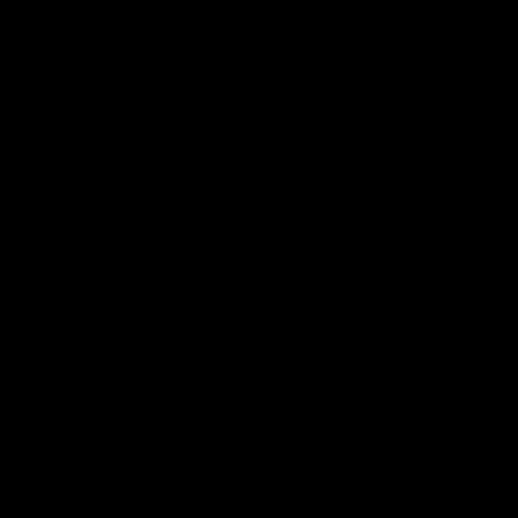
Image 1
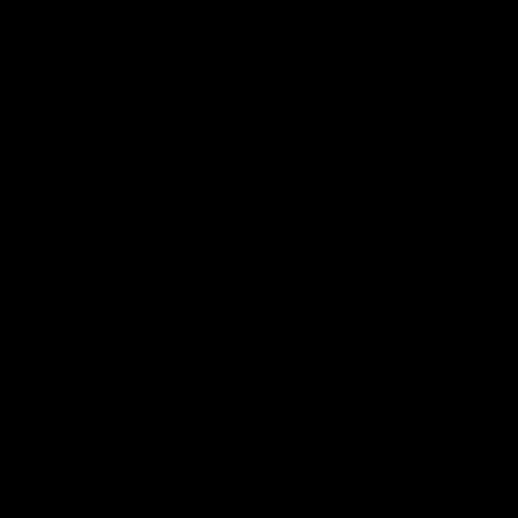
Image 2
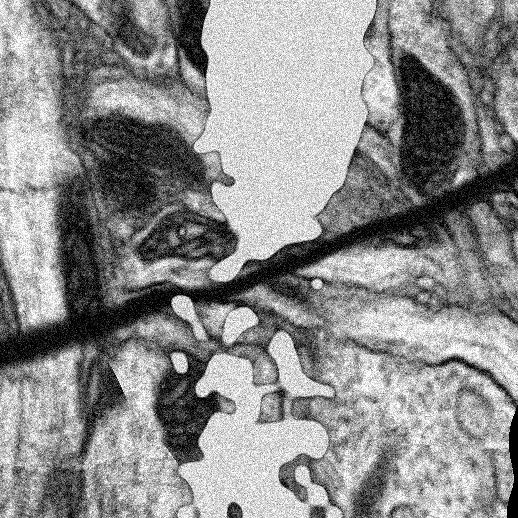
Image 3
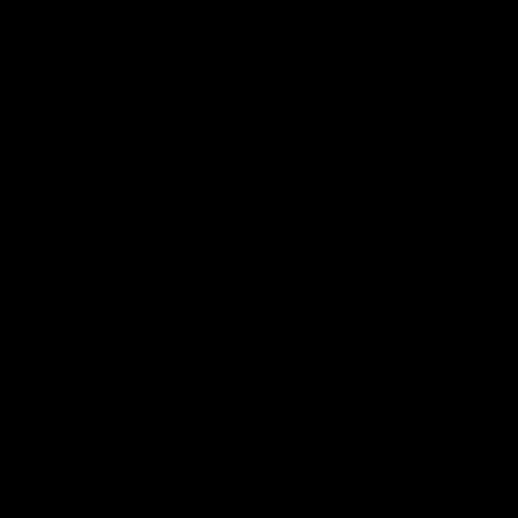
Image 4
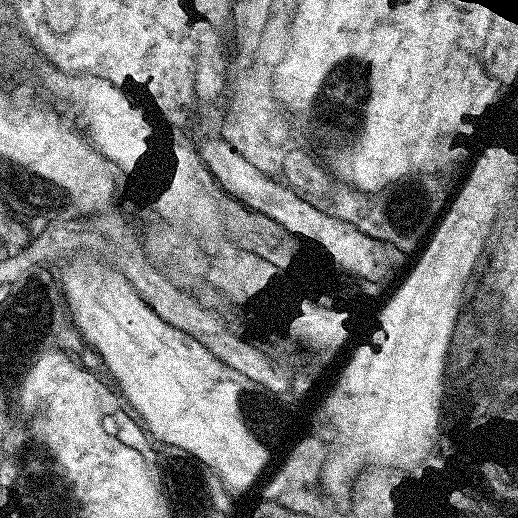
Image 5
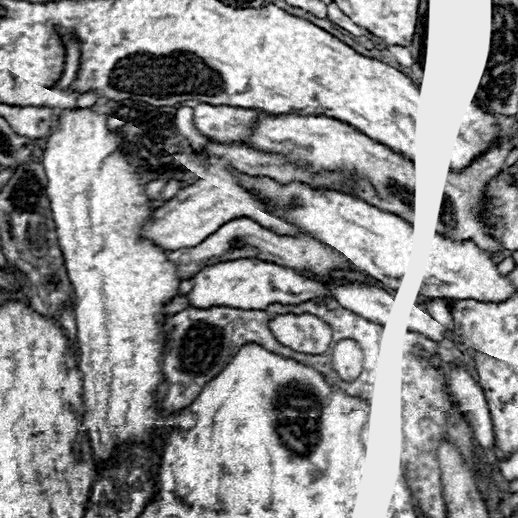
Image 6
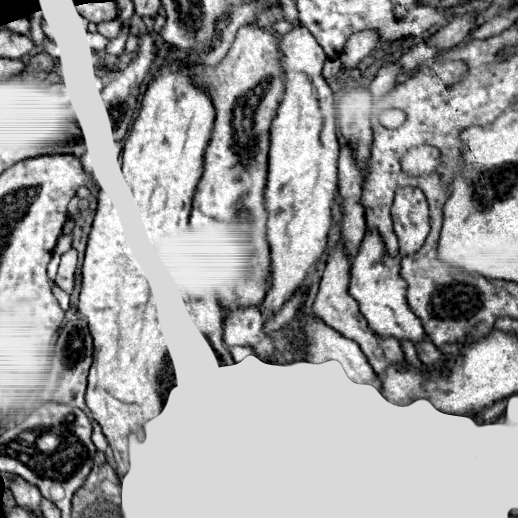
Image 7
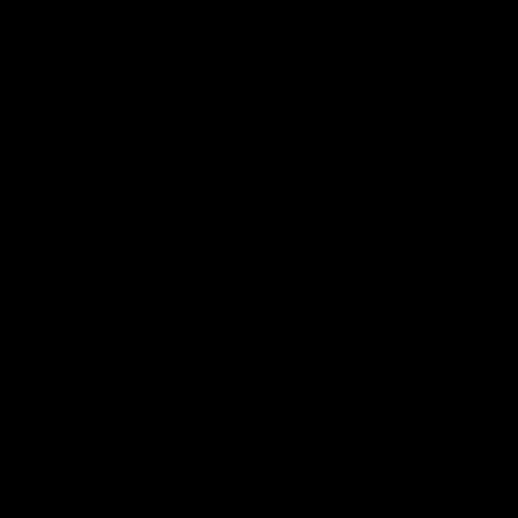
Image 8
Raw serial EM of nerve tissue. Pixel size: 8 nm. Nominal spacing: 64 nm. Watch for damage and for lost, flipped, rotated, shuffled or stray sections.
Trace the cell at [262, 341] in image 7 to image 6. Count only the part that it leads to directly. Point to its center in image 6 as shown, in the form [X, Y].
[224, 125]

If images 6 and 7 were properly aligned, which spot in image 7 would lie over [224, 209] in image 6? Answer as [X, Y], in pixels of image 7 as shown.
[311, 326]

